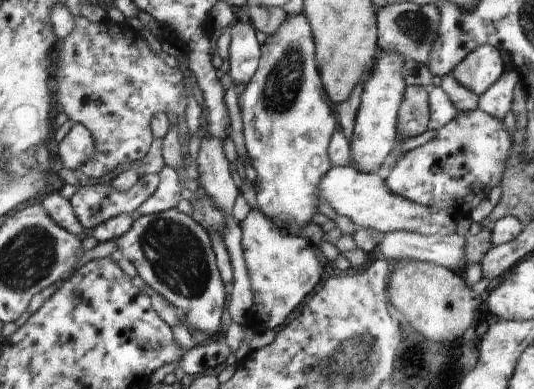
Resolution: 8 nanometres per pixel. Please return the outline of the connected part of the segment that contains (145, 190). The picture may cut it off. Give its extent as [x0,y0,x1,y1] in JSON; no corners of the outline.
[69,174,160,233]

